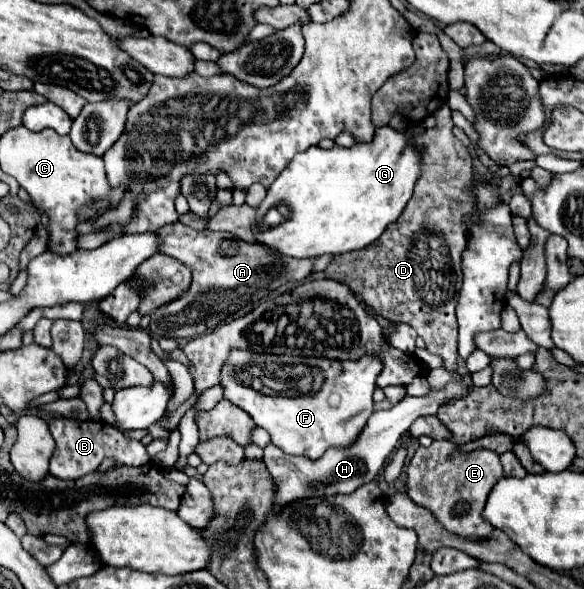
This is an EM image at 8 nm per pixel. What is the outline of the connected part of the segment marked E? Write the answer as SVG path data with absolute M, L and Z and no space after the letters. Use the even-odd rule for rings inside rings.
M433 441L429 447L419 447L407 467L407 495L417 505L425 505L425 509L433 511L451 533L479 541L491 533L491 525L483 517L483 507L487 495L501 477L503 469L499 455L491 449L461 451L453 441ZM461 501L469 501L469 509L455 513Z

